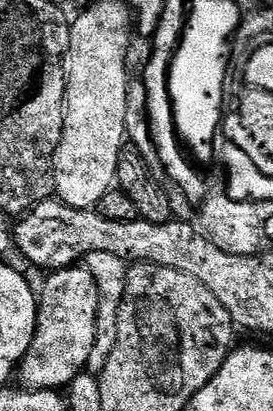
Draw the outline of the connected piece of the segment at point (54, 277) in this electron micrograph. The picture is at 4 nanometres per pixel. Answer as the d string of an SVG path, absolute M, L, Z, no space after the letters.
M84 265L47 274L45 279L42 291L40 287L38 328L20 364L21 386L31 391L69 388L73 379L89 368L98 336L98 311L102 307L98 278Z

